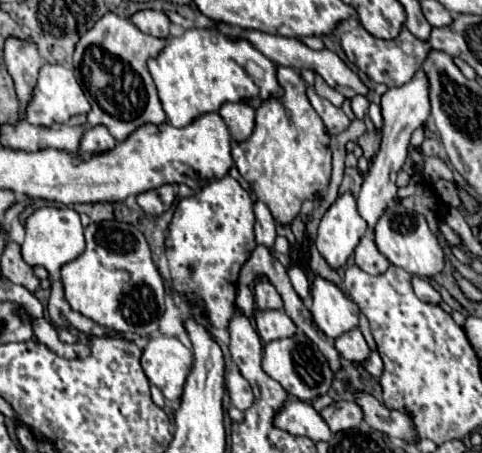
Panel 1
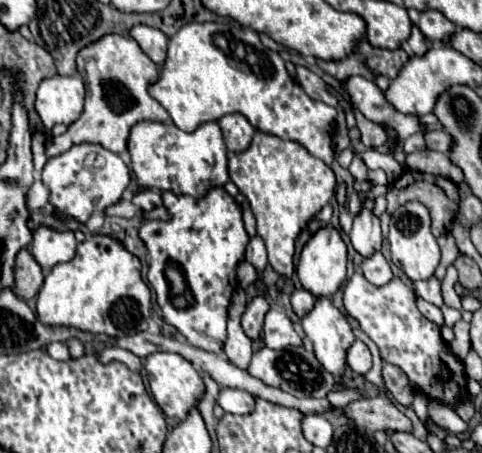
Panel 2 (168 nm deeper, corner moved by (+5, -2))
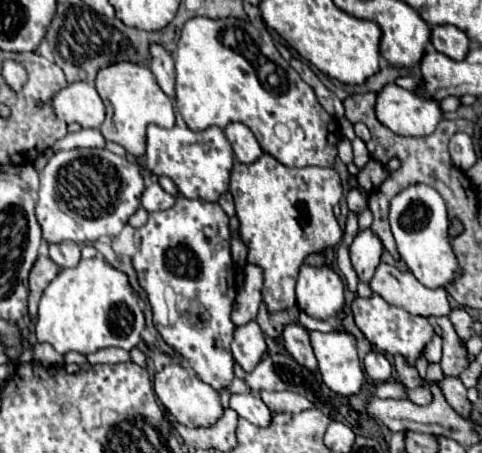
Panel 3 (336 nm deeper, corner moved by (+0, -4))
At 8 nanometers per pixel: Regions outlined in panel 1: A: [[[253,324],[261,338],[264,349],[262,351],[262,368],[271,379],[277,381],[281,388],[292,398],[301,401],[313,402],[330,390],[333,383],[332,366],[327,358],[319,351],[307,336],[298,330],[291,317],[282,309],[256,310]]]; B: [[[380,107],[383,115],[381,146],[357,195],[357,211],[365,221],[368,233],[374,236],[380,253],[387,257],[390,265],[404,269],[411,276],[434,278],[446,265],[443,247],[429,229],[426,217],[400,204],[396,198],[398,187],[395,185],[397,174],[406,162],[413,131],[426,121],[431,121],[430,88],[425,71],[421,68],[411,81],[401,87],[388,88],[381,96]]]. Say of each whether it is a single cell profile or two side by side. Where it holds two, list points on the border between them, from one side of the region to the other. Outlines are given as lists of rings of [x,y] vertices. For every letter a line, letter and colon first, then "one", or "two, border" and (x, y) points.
A: two, border (297, 329), (291, 336), (270, 340), (264, 344)
B: two, border (397, 200), (392, 201), (380, 215), (379, 220), (375, 224), (373, 234)

